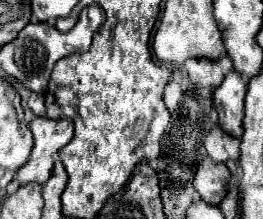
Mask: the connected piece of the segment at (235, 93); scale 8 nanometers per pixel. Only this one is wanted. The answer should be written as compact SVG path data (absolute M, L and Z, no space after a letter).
M232 70L220 88L214 92L214 108L218 112L218 120L224 132L234 138L242 136L242 118L244 118L244 80Z

